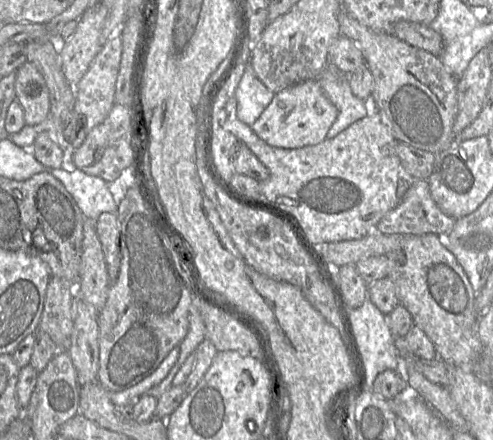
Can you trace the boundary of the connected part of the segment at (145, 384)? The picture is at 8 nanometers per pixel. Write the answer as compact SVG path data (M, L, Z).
M174 347L161 362L158 368L148 377L123 391L110 393L112 403L116 407L124 407L127 405L133 406L133 403L136 402L142 395L166 378L172 367L176 364L179 353L180 347Z

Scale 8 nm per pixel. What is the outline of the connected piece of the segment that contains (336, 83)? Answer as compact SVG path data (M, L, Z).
M328 62L317 79L326 96L338 109L337 118L327 132L328 139L368 115L366 101L353 94L348 75L343 74L334 64Z

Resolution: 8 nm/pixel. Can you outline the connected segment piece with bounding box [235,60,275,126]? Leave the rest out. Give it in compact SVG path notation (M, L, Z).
M249 60L235 92L238 119L252 126L270 104L274 95L275 93L256 76Z

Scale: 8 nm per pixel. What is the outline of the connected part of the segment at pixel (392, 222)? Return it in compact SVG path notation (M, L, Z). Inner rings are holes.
M415 179L401 202L378 222L376 232L445 236L455 223L456 219L443 212L433 200L428 179Z

